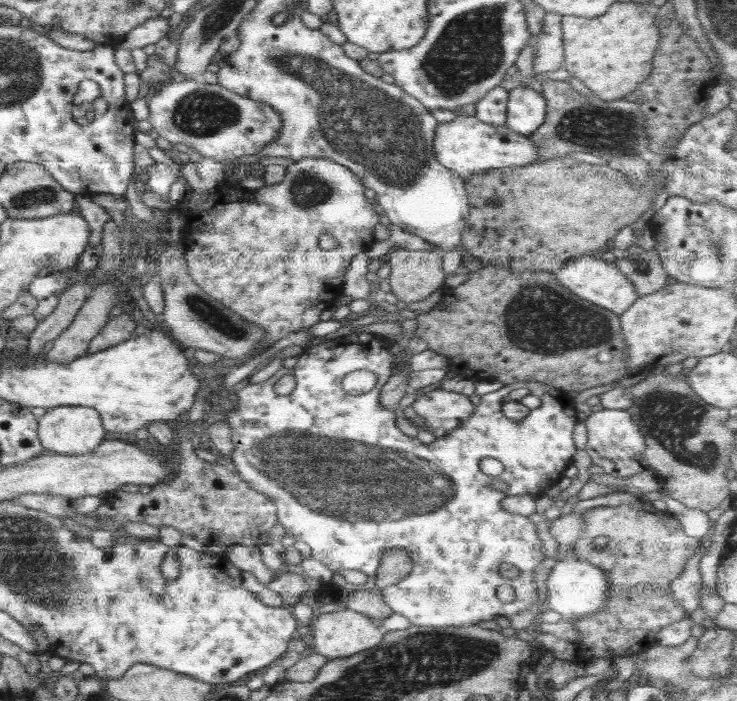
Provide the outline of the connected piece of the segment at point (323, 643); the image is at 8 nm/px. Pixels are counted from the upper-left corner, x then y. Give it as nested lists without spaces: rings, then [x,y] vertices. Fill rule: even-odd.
[[[349,609],[330,613],[321,611],[317,614],[317,619],[314,622],[314,636],[312,636],[313,651],[329,659],[346,658],[362,650],[368,650],[376,646],[384,636],[378,621]]]

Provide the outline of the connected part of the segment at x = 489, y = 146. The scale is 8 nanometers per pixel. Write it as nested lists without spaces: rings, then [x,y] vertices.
[[[464,113],[456,114],[452,122],[439,124],[435,129],[433,144],[438,163],[452,170],[463,181],[480,172],[540,162],[537,160],[538,148],[527,136],[514,133],[506,126],[496,127],[479,122],[474,116]]]

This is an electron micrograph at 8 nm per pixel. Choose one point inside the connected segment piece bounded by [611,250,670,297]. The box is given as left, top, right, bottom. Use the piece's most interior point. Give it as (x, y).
(645, 270)

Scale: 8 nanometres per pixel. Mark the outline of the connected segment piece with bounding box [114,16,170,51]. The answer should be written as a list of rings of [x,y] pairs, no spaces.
[[[150,18],[142,24],[132,28],[124,35],[122,42],[115,45],[114,49],[132,50],[132,48],[143,48],[148,44],[155,44],[160,38],[166,36],[170,30],[169,18]]]

